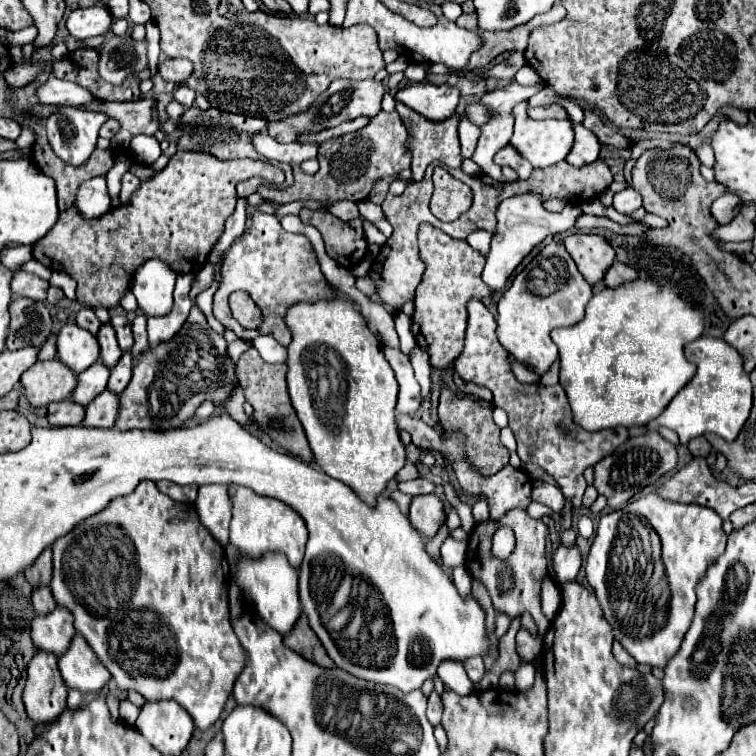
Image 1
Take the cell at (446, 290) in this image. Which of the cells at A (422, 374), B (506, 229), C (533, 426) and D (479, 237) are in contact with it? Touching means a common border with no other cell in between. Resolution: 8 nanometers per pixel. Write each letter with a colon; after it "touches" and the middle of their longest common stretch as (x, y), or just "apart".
A: touches (426, 353)
B: touches (482, 278)
C: touches (466, 324)
D: touches (474, 249)

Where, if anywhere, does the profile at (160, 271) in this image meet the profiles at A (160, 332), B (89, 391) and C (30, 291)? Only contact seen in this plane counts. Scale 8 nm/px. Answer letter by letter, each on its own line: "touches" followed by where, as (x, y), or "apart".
A: touches (172, 302)
B: apart
C: apart

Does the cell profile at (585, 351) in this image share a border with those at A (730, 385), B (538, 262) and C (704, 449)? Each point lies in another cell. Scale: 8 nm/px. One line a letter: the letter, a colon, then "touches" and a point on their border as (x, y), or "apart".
A: touches (685, 383)
B: touches (569, 325)
C: apart

